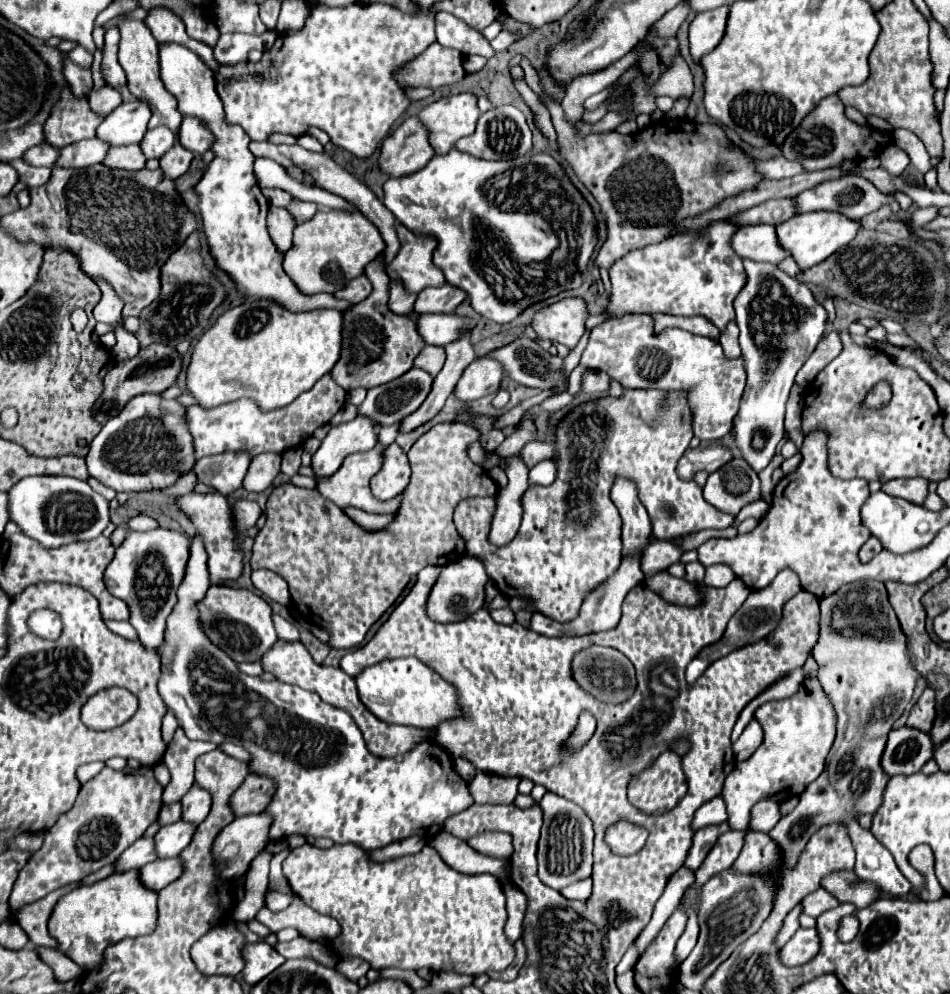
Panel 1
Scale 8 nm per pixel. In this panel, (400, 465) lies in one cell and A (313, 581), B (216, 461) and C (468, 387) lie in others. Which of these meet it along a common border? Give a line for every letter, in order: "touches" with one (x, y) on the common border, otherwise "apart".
A: touches (410, 472)
B: apart
C: apart

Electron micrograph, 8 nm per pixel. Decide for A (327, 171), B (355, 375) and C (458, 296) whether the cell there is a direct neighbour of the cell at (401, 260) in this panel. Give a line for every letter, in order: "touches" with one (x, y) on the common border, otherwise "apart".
A: touches (400, 245)
B: touches (387, 273)
C: touches (431, 286)

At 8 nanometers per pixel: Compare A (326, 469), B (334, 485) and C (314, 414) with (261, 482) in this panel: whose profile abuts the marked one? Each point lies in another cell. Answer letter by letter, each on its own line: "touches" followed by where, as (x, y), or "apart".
A: apart
B: apart
C: touches (267, 451)

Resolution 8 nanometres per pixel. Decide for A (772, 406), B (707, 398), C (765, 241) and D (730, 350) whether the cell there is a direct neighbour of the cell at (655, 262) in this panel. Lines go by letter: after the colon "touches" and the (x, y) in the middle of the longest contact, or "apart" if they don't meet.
A: touches (740, 289)
B: touches (631, 314)
C: touches (731, 244)
D: touches (726, 326)

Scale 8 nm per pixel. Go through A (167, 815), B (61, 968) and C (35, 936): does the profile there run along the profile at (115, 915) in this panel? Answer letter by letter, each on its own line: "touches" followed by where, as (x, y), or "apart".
A: apart
B: touches (71, 959)
C: touches (51, 914)

